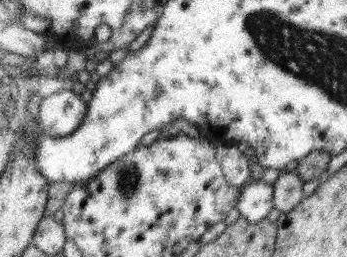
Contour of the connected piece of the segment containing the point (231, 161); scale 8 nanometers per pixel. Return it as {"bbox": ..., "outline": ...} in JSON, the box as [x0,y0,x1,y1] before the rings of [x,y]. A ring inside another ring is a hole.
{"bbox":[215,142,252,188],"outline":[[[236,142],[232,144],[215,144],[216,159],[221,165],[226,181],[234,187],[241,188],[252,180],[251,168],[247,159],[249,154],[242,153]]]}

